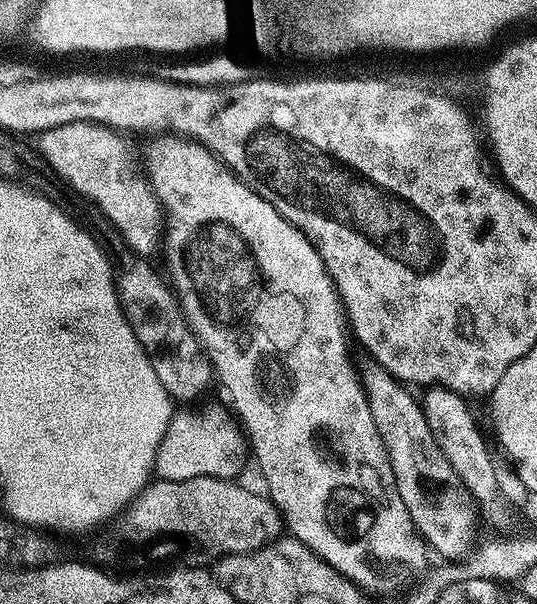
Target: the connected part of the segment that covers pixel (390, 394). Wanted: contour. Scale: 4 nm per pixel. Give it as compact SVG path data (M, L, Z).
M371 358L359 361L360 385L364 388L366 402L370 406L370 418L378 426L378 434L384 443L390 466L394 470L394 482L417 532L424 537L433 553L445 561L462 557L478 544L476 538L476 510L468 487L460 481L454 466L442 454L442 446L434 442L421 401L411 396L409 389L396 377Z

